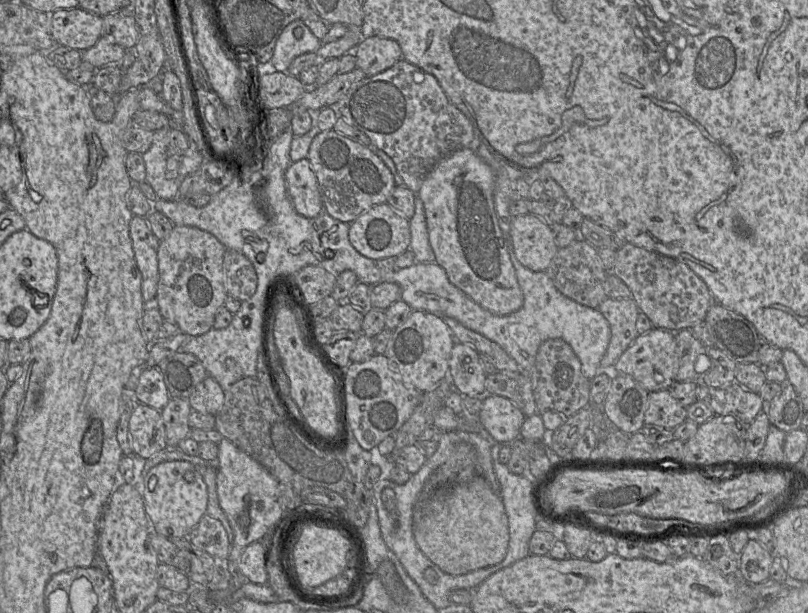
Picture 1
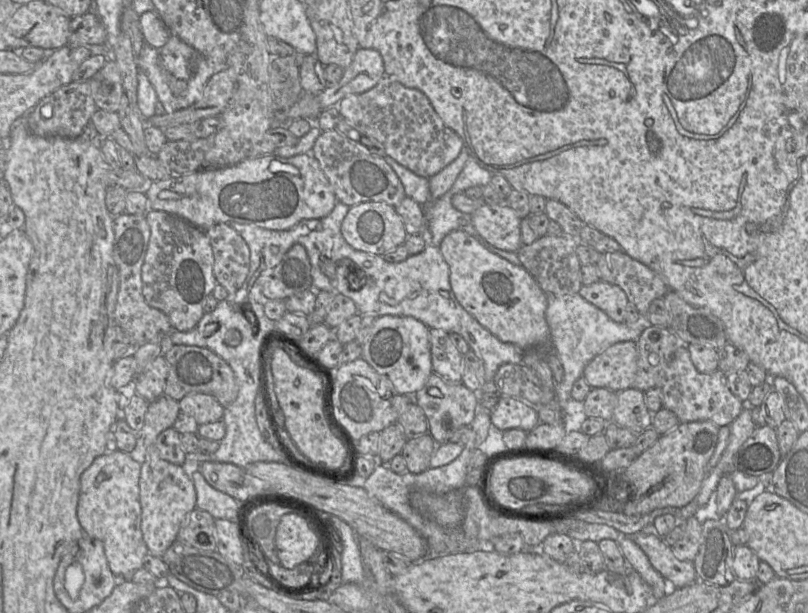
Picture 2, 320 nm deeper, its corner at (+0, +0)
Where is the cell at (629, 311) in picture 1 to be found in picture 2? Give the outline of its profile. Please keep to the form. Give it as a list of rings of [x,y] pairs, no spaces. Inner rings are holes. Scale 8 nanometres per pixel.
[[[598,281],[591,285],[582,285],[579,294],[617,323],[625,322],[628,299],[625,292],[617,285]]]

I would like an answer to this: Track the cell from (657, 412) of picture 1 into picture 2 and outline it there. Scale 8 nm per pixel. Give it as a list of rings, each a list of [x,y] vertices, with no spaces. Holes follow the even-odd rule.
[[[631,387],[617,393],[612,421],[618,425],[641,433],[651,427],[652,414],[646,407],[641,390]]]

